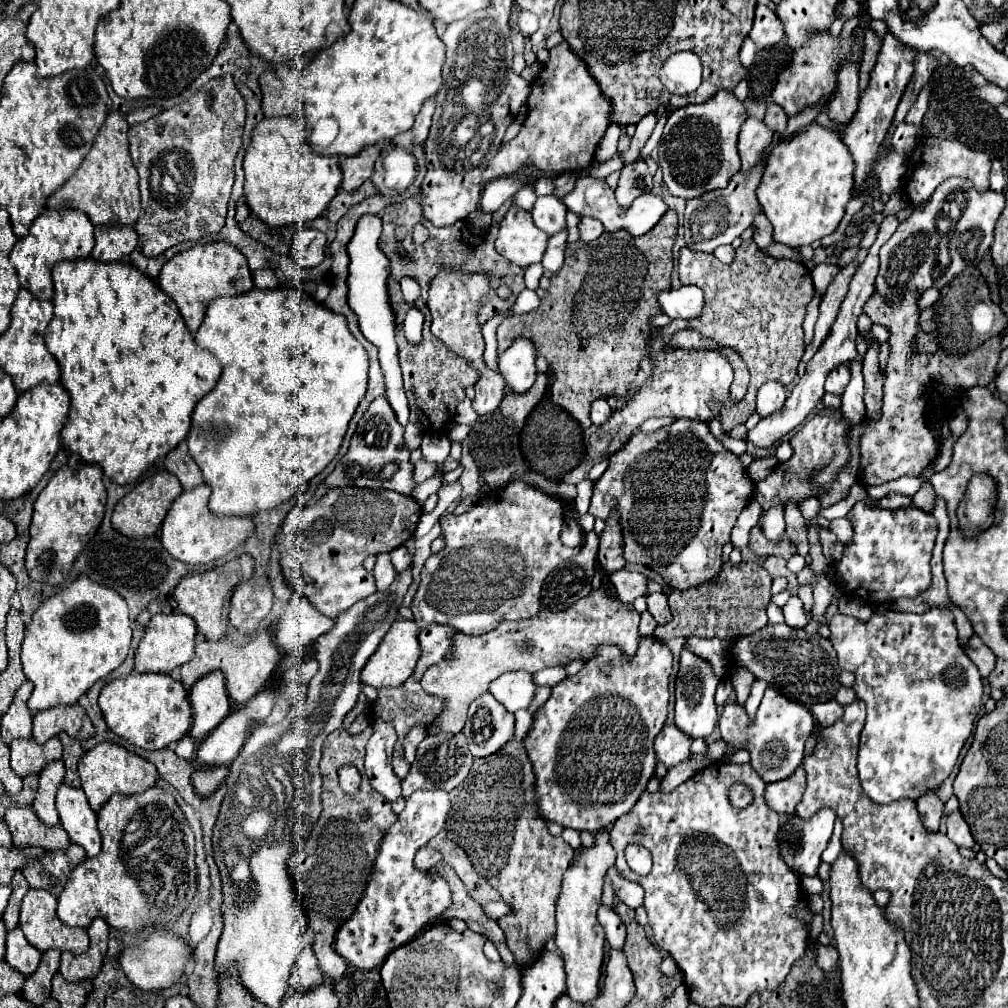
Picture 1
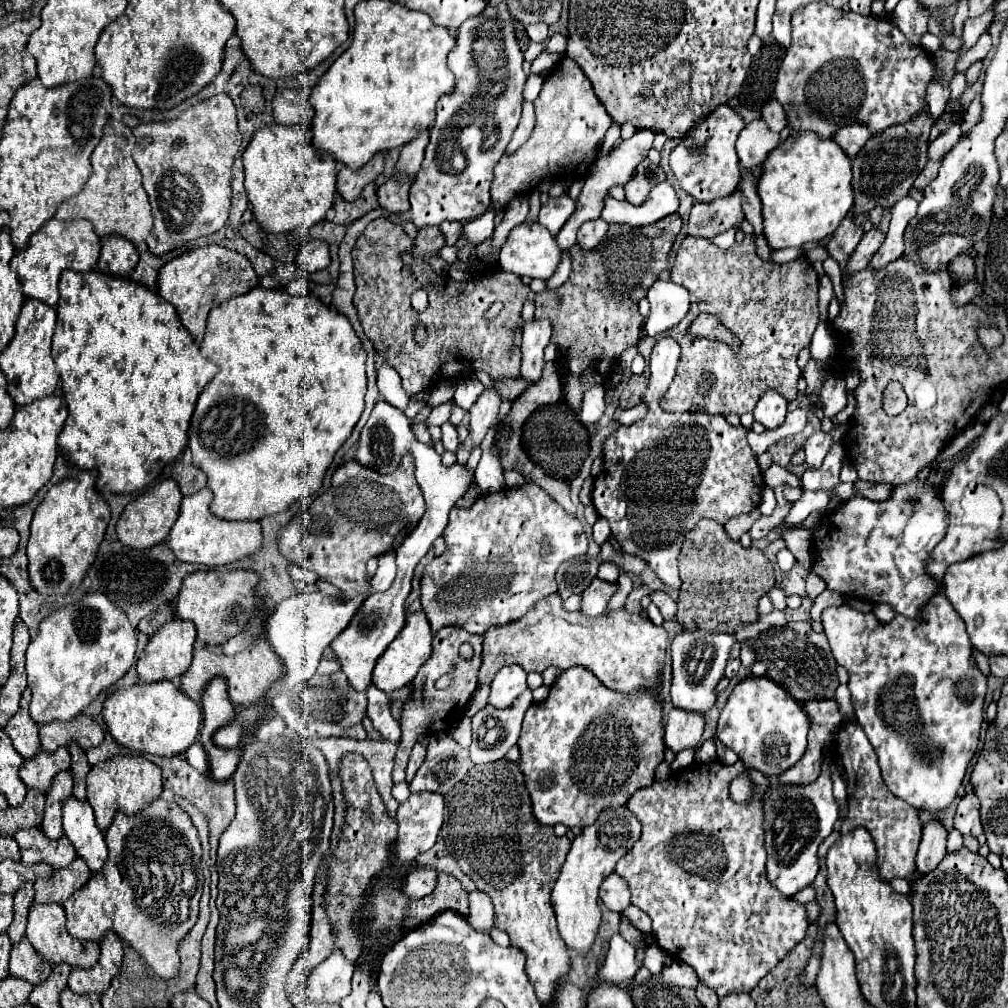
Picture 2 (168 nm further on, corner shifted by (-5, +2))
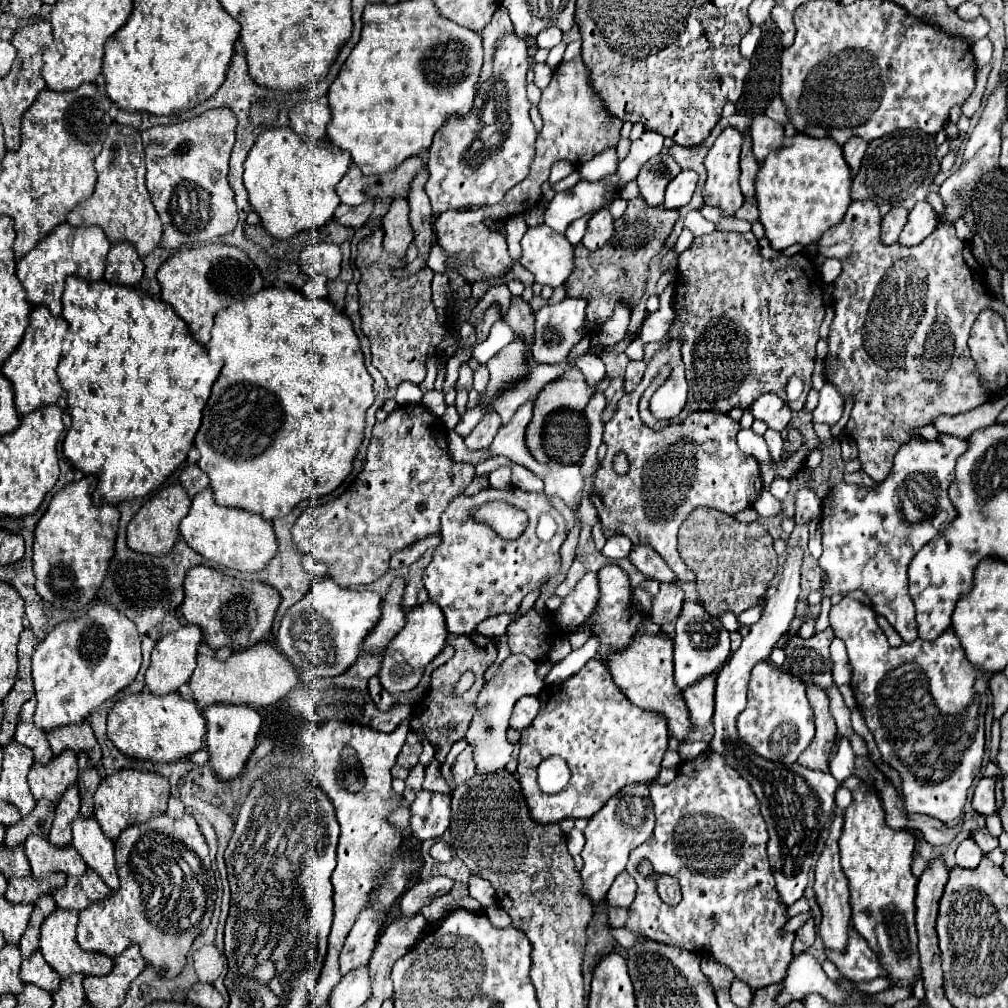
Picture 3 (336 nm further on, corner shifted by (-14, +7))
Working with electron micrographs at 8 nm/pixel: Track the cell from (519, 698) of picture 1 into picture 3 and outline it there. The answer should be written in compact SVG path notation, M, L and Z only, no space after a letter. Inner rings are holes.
M510 654L502 664L500 670L488 680L478 698L476 698L476 710L474 716L468 724L466 730L466 742L474 748L474 762L476 762L476 772L478 774L488 774L494 770L504 768L510 762L512 748L506 742L506 730L508 730L508 720L512 714L512 706L522 698L522 696L536 696L544 688L544 680L536 674L536 662L526 658L524 654Z

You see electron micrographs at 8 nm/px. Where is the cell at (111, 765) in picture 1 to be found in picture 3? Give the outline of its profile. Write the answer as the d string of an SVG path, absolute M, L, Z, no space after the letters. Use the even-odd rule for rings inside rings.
M120 770L106 776L96 794L94 794L94 818L100 824L102 832L116 840L122 830L134 824L142 824L162 812L166 812L166 802L170 796L170 786L166 778L160 778L154 772L140 772L140 770Z

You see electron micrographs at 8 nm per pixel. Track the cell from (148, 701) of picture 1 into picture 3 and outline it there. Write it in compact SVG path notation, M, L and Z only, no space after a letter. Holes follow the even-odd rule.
M150 690L124 696L108 714L108 738L128 758L150 762L176 762L204 748L206 720L194 700L184 700L178 692L154 696Z

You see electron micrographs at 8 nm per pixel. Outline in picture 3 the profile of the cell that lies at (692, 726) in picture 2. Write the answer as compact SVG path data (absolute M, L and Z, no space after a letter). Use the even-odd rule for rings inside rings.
M716 672L700 678L694 686L684 690L684 700L690 710L690 720L696 730L702 730L714 714L714 688L716 688Z

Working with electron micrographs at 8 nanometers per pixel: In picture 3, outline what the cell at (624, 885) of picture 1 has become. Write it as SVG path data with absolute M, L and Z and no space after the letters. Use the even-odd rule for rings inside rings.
M628 872L618 874L606 894L606 902L610 906L628 908L634 902L634 898L636 898L636 880Z

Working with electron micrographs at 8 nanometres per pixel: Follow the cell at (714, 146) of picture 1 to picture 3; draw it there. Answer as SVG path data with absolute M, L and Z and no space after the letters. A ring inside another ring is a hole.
M726 128L704 160L708 172L702 192L704 202L714 208L720 208L724 216L734 216L736 210L744 204L744 196L738 186L740 146L742 132Z

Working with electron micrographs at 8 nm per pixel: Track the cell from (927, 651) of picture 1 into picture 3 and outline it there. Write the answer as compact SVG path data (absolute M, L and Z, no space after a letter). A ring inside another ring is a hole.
M844 596L838 604L832 606L830 610L830 626L834 628L836 632L836 638L840 638L844 644L846 644L846 650L848 650L848 658L850 658L850 664L852 664L852 692L856 696L856 704L870 728L870 732L874 734L874 740L878 744L878 750L884 758L886 764L890 764L894 770L898 770L900 778L902 778L902 794L904 794L904 808L912 814L912 812L918 812L918 814L926 814L930 818L938 818L942 820L944 824L956 820L962 810L964 810L964 804L966 804L966 796L968 796L968 788L972 786L974 778L980 774L982 770L982 756L984 756L984 712L986 712L986 706L988 706L988 680L984 674L978 674L978 670L966 660L966 654L960 646L960 640L956 638L954 630L948 628L942 636L938 636L934 642L924 642L920 638L916 638L914 642L910 644L902 644L898 648L892 648L882 632L882 628L876 624L876 618L874 618L874 610L850 596Z

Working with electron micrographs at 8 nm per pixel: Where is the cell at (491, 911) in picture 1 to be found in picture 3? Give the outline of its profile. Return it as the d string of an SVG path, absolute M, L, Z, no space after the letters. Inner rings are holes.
M470 876L468 888L470 888L470 896L476 898L482 904L482 908L488 908L494 904L494 888L484 878Z

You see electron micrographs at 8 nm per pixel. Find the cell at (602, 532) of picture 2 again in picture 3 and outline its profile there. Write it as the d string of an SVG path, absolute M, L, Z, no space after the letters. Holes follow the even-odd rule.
M614 536L606 542L602 554L610 560L620 560L620 558L628 558L630 556L630 550L632 550L632 542L630 538L624 538L624 536Z

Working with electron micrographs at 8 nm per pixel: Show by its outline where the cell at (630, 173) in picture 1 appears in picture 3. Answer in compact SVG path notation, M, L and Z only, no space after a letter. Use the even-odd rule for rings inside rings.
M656 154L642 166L636 182L648 206L660 206L664 202L664 190L680 170L682 168L668 154Z

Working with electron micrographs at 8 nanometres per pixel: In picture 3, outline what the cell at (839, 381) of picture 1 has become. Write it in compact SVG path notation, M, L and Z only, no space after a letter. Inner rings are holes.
M824 384L824 388L820 390L818 406L812 412L812 422L832 426L840 420L842 410L844 410L844 400L840 392L832 384Z

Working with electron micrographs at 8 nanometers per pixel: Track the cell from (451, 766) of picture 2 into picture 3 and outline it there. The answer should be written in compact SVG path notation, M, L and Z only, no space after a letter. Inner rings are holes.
M436 760L426 768L424 790L430 790L430 792L442 792L442 794L450 792L450 786L444 782L444 778L442 778L442 774L440 774L440 766L438 766Z

